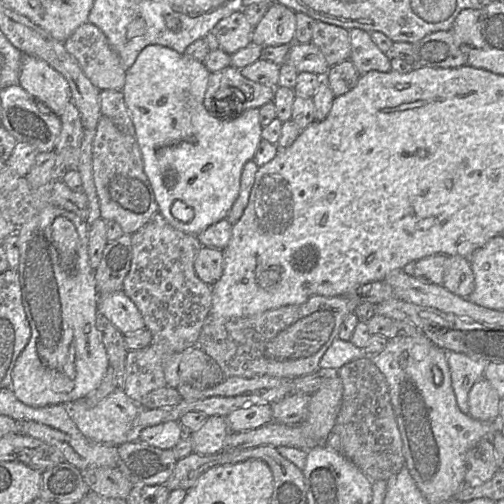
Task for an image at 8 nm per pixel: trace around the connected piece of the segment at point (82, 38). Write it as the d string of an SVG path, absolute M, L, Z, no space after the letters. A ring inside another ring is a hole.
M83 23L63 44L100 91L123 89L127 70L98 27Z

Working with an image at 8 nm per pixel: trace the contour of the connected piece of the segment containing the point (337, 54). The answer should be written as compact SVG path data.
M316 21L311 42L320 49L330 67L350 58L350 37L346 28Z

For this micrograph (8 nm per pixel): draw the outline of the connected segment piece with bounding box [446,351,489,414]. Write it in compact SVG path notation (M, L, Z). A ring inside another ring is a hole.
M446 351L451 374L452 388L459 409L469 413L468 394L473 384L483 377L487 365L485 360L472 359L463 353Z

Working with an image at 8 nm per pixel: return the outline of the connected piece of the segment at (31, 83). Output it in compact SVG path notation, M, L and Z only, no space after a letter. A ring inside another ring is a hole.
M23 55L18 85L58 117L71 101L71 90L65 77L32 55Z

